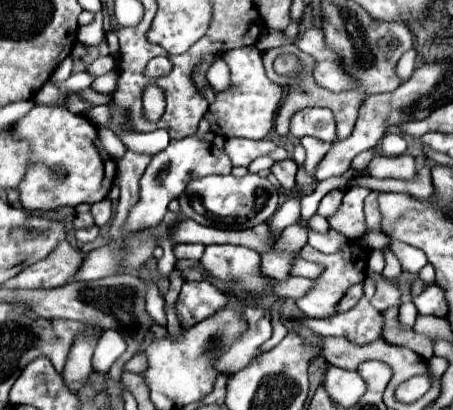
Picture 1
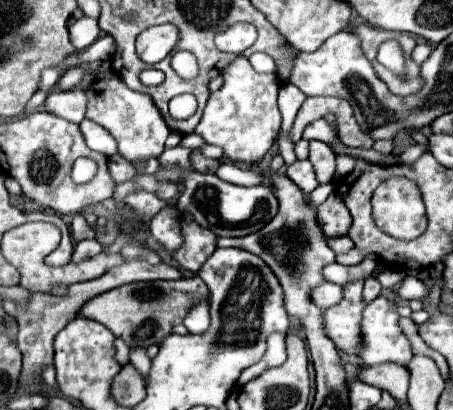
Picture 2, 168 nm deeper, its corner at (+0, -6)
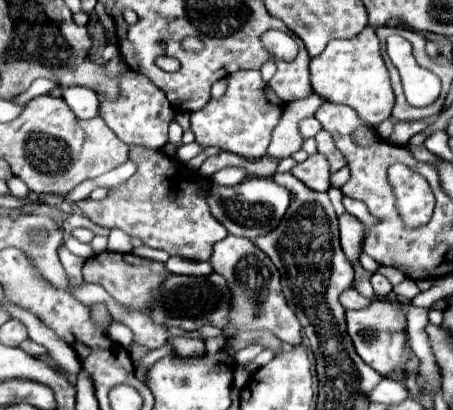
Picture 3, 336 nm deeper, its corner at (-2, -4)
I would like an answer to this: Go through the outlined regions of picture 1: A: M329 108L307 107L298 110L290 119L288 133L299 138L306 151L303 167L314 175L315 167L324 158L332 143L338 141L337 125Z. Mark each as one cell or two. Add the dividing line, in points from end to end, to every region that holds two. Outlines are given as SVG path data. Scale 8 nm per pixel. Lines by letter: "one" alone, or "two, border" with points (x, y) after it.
A: two, border (299, 138), (309, 135), (331, 143)

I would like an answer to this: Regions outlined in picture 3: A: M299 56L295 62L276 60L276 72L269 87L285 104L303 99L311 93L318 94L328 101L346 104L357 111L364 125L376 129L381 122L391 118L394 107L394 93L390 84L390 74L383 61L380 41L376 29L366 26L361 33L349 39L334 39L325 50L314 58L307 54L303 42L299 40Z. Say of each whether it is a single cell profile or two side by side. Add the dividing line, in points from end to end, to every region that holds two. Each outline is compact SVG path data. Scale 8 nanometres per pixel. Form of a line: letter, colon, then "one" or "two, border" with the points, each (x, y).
A: two, border (311, 58), (308, 64), (308, 72), (309, 84), (313, 92)

